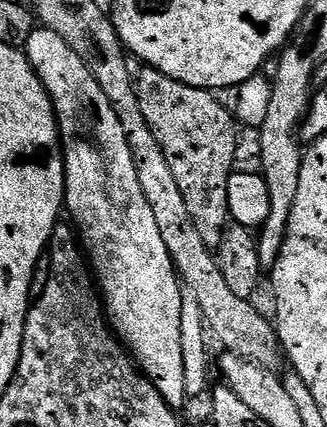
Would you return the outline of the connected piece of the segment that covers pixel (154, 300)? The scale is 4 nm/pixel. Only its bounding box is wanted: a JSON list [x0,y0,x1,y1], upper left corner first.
[23,26,187,410]

